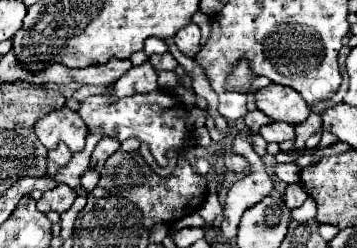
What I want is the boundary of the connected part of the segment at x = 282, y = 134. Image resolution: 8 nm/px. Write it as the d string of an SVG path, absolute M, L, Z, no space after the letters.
M272 123L272 125L266 125L266 127L262 127L260 135L262 135L268 143L270 143L270 141L282 143L282 141L296 139L294 125L290 125L290 123Z

